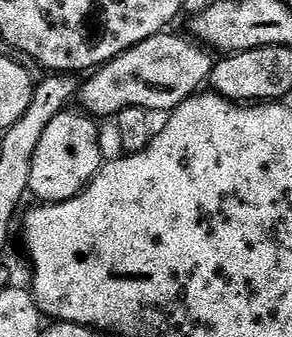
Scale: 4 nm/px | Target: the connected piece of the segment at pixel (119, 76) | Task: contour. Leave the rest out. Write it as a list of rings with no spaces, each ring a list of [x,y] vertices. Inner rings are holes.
[[[169,34],[153,35],[147,41],[127,49],[110,63],[96,68],[86,78],[90,79],[80,84],[80,106],[93,117],[116,117],[128,107],[142,107],[150,113],[168,113],[198,94],[208,84],[214,56],[202,44],[184,34]]]

